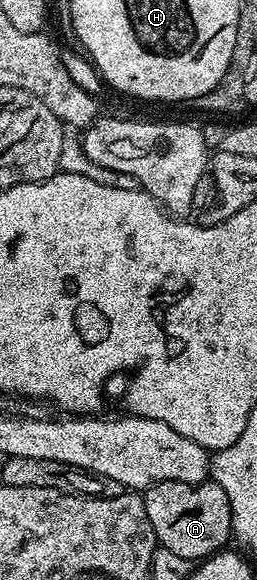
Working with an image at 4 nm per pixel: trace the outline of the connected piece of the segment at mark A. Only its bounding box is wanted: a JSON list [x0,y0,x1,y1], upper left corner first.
[142,482,232,562]

